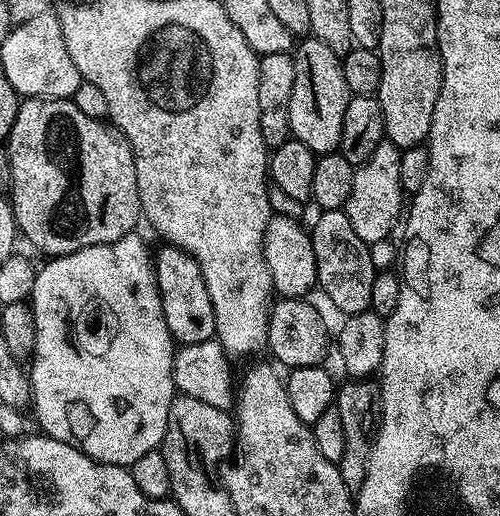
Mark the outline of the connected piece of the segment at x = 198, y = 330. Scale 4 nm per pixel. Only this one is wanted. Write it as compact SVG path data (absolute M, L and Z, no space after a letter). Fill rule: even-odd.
M162 247L153 258L154 277L158 281L158 294L164 311L164 323L179 346L204 343L214 337L214 312L208 287L198 264L182 249Z

